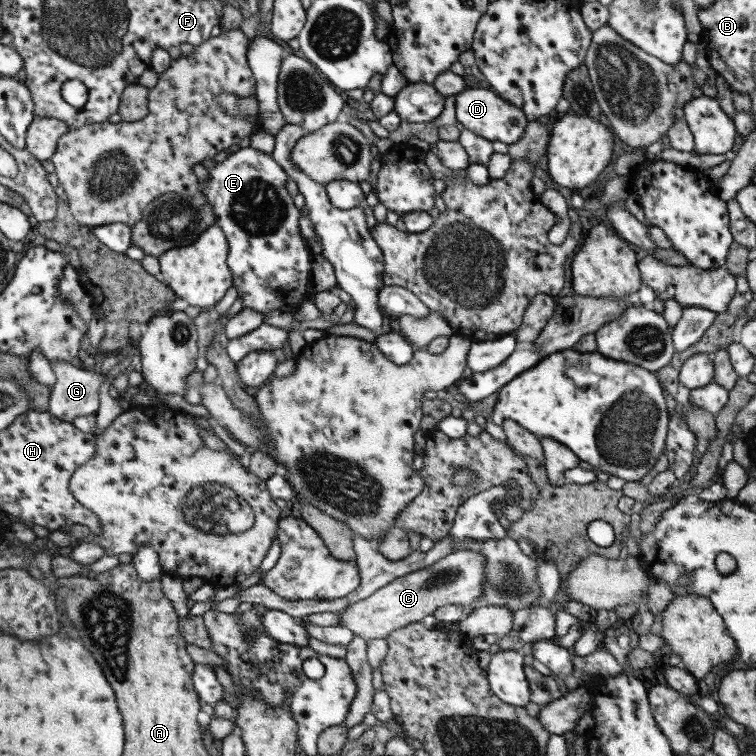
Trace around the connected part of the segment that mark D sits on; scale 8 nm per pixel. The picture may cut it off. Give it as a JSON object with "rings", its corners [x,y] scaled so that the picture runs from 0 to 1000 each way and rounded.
{"rings":[[[634,112],[614,116],[602,126],[602,153],[614,171],[642,183],[647,189],[663,188],[668,192],[683,190],[700,161],[689,146],[656,127],[647,116],[636,116]]]}

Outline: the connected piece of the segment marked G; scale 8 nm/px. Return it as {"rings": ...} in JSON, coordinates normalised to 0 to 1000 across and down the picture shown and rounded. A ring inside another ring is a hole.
{"rings":[[[89,479],[65,480],[66,487],[75,501],[66,519],[62,542],[78,556],[94,560],[97,553],[112,552],[124,548],[131,540],[128,524],[130,513],[136,505],[138,496],[131,496],[123,491],[97,485]]]}

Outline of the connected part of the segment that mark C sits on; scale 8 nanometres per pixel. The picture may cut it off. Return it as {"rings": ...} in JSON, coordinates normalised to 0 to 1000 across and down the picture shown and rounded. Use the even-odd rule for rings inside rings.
{"rings":[[[602,726],[597,731],[586,735],[581,741],[571,743],[567,749],[541,757],[534,762],[525,763],[524,767],[515,770],[511,775],[501,778],[485,791],[475,794],[463,802],[459,802],[450,812],[450,827],[464,833],[468,841],[475,841],[485,848],[493,844],[511,845],[511,843],[525,833],[533,831],[538,825],[557,823],[560,816],[571,813],[571,811],[587,800],[619,802],[626,796],[634,795],[635,788],[640,783],[643,772],[642,755],[642,735],[631,729],[620,726]]]}

